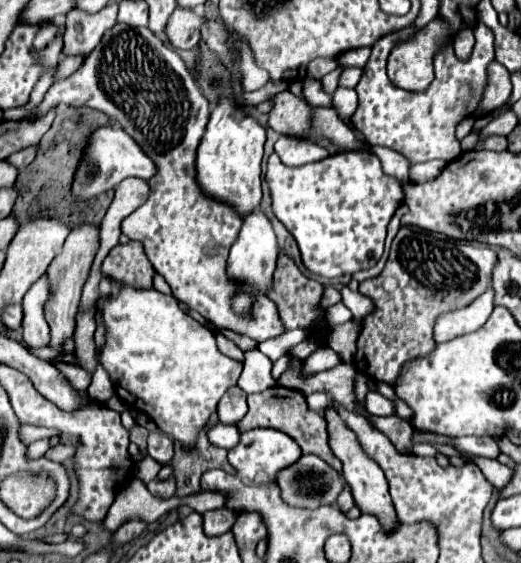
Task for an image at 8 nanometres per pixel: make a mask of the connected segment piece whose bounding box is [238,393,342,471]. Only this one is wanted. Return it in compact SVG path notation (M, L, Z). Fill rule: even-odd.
M252 393L248 395L248 413L246 417L238 423L240 431L248 431L248 429L256 429L256 427L272 427L278 431L288 433L304 453L316 453L320 457L324 457L324 461L328 461L334 469L342 469L342 461L332 453L330 449L330 435L328 435L328 425L326 419L320 413L292 413L292 407L276 407L276 403L260 403L260 393Z

